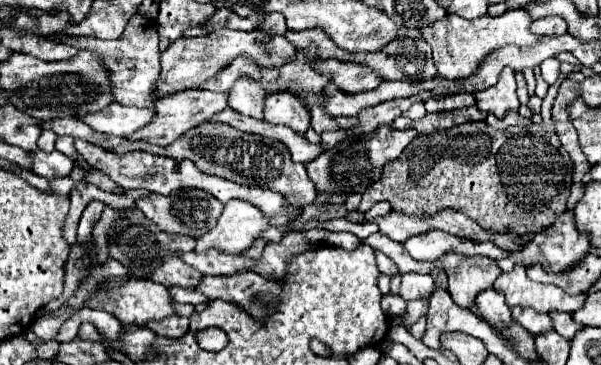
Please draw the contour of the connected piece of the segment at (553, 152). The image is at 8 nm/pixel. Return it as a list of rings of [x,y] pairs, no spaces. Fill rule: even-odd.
[[[561,63],[559,77],[549,88],[549,94],[545,96],[545,110],[541,124],[531,124],[525,130],[515,132],[515,130],[495,130],[487,122],[473,122],[451,128],[447,132],[421,134],[403,150],[403,154],[395,162],[383,168],[381,180],[375,182],[363,194],[357,212],[365,214],[373,204],[387,200],[393,212],[401,212],[409,216],[433,216],[441,208],[451,208],[467,214],[481,228],[491,232],[507,230],[515,234],[537,234],[545,230],[555,222],[555,218],[559,218],[559,214],[565,212],[573,184],[573,162],[555,134],[555,126],[551,120],[551,104],[555,102],[559,84],[567,79],[569,73],[579,72],[581,68],[581,65]]]

